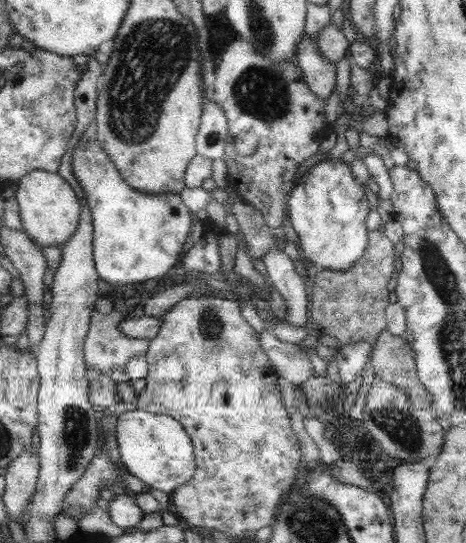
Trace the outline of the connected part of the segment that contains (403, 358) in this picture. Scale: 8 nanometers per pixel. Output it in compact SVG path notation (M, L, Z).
M384 330L373 347L371 365L376 377L398 386L414 408L435 409L432 394L419 379L416 353L409 341Z

